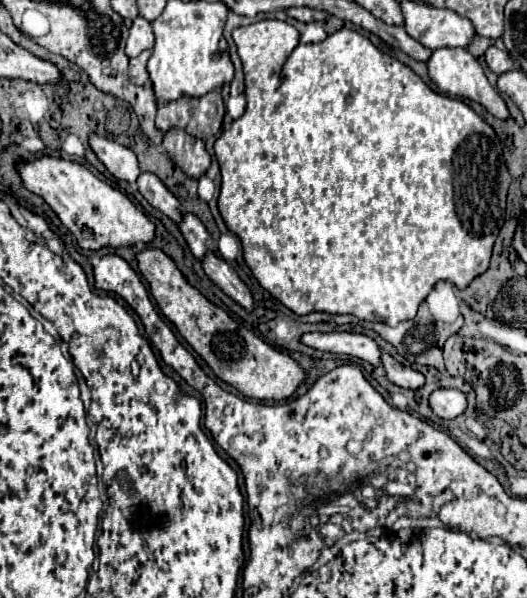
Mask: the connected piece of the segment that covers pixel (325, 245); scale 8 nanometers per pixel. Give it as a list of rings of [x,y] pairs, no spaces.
[[[265,19],[245,27],[237,27],[233,31],[233,39],[237,45],[237,53],[243,61],[247,109],[243,117],[233,121],[231,129],[223,131],[221,137],[215,141],[215,157],[219,161],[223,177],[219,211],[227,227],[241,239],[245,263],[249,265],[261,287],[265,287],[275,299],[279,299],[287,309],[297,315],[307,315],[311,311],[349,313],[363,321],[383,321],[387,325],[397,325],[417,315],[419,305],[425,301],[437,281],[445,279],[455,283],[459,289],[465,289],[477,275],[487,271],[493,243],[505,221],[505,197],[511,183],[507,165],[501,159],[501,141],[491,125],[487,125],[463,101],[435,93],[413,69],[381,53],[367,37],[355,33],[353,29],[339,29],[321,43],[299,45],[299,31],[293,25],[285,21]]]

